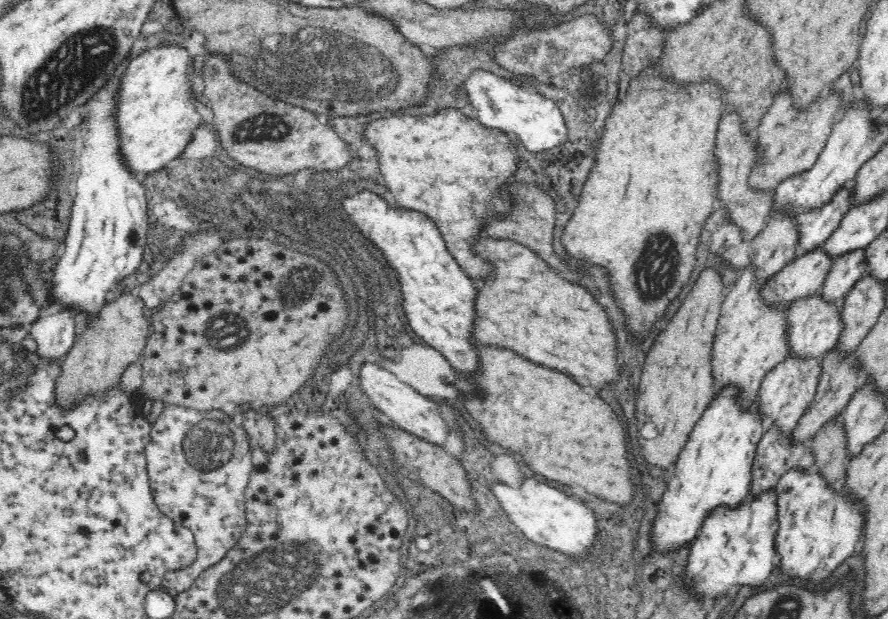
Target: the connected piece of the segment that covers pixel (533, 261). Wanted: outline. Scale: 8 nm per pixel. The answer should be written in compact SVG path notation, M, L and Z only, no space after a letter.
M484 236L478 240L478 248L496 266L496 274L492 280L478 282L480 310L478 310L478 322L474 334L478 344L492 344L496 348L514 350L516 354L536 364L558 368L560 372L570 374L582 386L604 386L620 378L620 366L616 358L618 340L614 328L612 324L608 324L608 316L604 308L592 298L592 294L584 286L576 286L570 280L554 274L548 262L524 244L510 240L494 240Z

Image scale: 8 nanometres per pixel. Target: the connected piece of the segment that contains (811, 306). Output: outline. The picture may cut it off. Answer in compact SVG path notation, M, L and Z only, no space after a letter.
M822 290L794 300L788 308L788 318L790 318L790 324L792 324L792 328L790 328L790 336L792 336L790 338L790 344L792 344L790 352L822 358L826 350L836 346L838 340L840 340L840 334L844 330L844 318L842 318L844 306L842 306L842 302L844 302L842 298L828 302L822 296Z

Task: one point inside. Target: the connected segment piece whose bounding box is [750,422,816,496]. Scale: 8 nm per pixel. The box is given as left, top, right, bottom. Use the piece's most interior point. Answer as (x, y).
(777, 451)

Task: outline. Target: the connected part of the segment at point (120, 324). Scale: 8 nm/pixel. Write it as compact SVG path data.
M122 292L114 302L102 302L96 312L82 310L82 324L76 326L76 336L72 348L66 352L62 360L62 374L56 382L56 400L62 406L70 406L80 400L86 392L106 390L114 382L120 384L120 378L128 370L128 366L142 360L142 352L148 344L148 310L140 296L132 296L130 292Z

